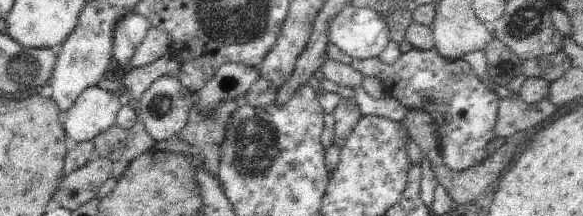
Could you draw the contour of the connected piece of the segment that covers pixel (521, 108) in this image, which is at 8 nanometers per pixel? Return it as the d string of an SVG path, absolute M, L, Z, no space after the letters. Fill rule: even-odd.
M520 97L501 99L498 107L495 135L507 139L519 132L528 132L551 115L557 113L557 107L547 97L542 102L529 105Z

